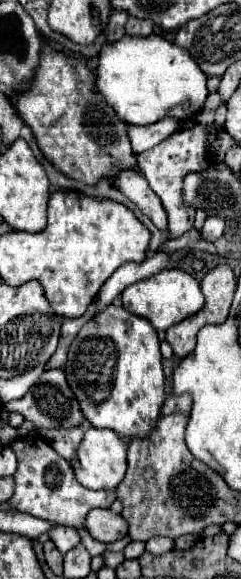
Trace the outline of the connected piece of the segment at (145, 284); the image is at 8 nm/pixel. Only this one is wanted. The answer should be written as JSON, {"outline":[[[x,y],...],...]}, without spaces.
{"outline":[[[171,268],[171,270],[163,270],[159,274],[155,274],[153,278],[141,280],[137,284],[131,284],[123,290],[123,308],[135,316],[143,316],[147,318],[155,330],[167,330],[169,326],[181,322],[183,318],[195,314],[201,310],[203,306],[203,294],[199,288],[199,282],[195,280],[195,276],[179,270],[179,268]]]}

